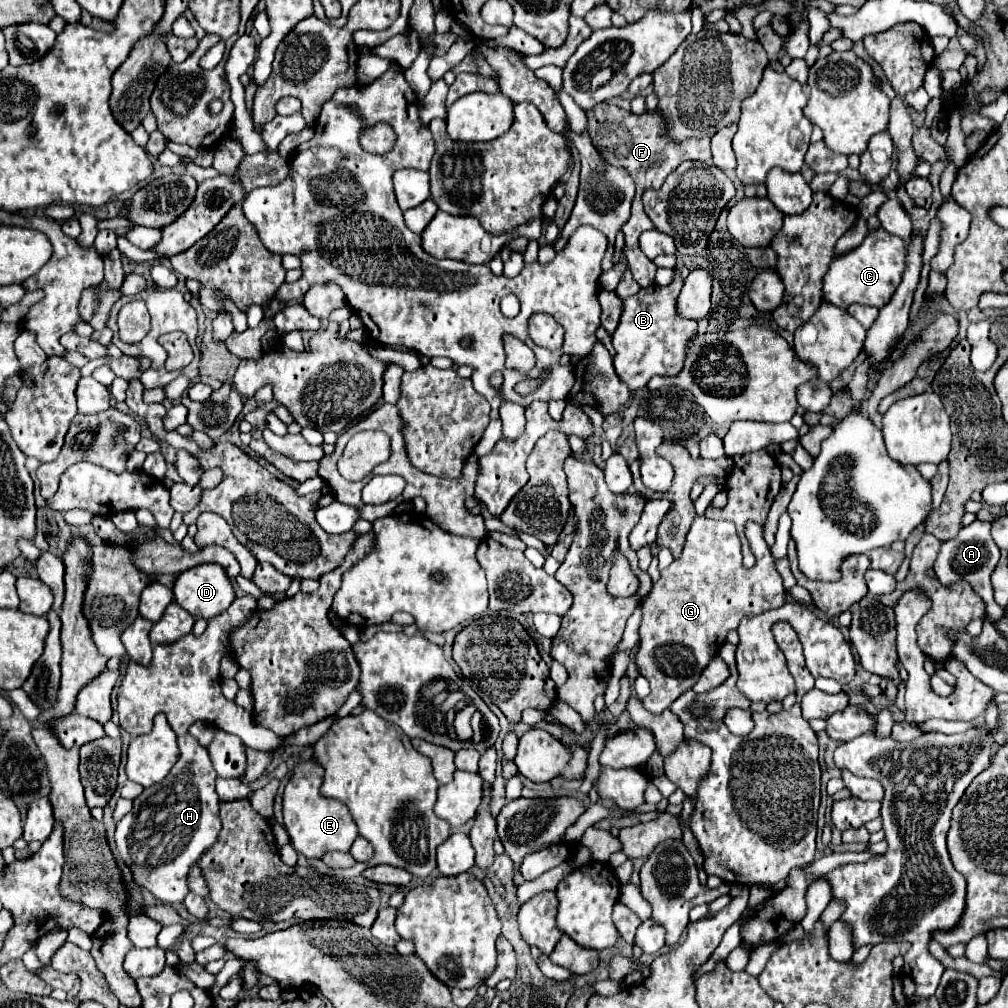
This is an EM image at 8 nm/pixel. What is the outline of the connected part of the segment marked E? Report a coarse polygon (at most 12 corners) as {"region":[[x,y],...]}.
{"region":[[295,765],[285,831],[301,855],[349,851],[349,809],[319,795],[321,767]]}

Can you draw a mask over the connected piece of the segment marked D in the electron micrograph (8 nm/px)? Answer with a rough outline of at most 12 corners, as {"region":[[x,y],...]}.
{"region":[[201,563],[173,585],[175,603],[211,619],[235,599],[225,569]]}

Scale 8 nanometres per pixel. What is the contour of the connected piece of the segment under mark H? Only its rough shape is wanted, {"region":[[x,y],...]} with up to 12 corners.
{"region":[[191,733],[115,831],[133,881],[185,901],[221,829],[217,775]]}

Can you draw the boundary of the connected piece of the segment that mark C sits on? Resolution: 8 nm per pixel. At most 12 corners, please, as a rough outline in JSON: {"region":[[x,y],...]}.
{"region":[[883,229],[833,259],[823,297],[881,309],[907,247]]}

